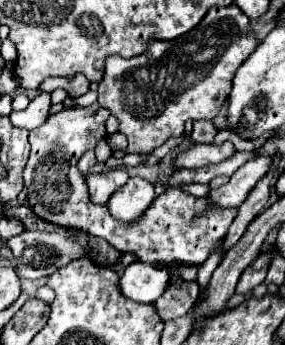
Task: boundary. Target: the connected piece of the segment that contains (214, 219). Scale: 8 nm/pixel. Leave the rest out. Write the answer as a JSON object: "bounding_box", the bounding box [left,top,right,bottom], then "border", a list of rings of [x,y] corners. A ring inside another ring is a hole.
{"bounding_box":[23,104,237,264],"border":[[[99,104],[87,108],[65,108],[51,114],[39,128],[29,132],[31,154],[23,170],[23,184],[27,188],[29,208],[43,220],[63,228],[79,228],[93,236],[105,238],[121,252],[133,252],[141,262],[149,264],[203,264],[213,248],[225,238],[237,208],[205,210],[207,198],[193,198],[181,188],[171,188],[155,198],[155,204],[133,224],[121,224],[109,216],[107,206],[89,200],[87,184],[77,168],[83,152],[93,150],[97,140],[105,136],[105,120],[109,112]]]}

